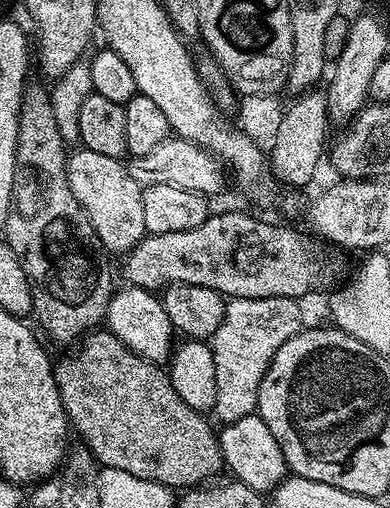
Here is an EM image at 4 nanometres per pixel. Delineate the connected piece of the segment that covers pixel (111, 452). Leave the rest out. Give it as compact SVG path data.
M107 330L87 333L83 344L84 349L73 360L57 363L54 371L68 423L75 435L77 432L84 439L81 440L83 447L92 452L97 465L126 470L126 474L134 474L134 478L146 478L173 490L187 490L209 483L216 478L212 476L225 471L217 429L208 425L209 417L205 413L190 410L190 406L178 398L178 390L174 390L172 379L159 363L142 358Z

